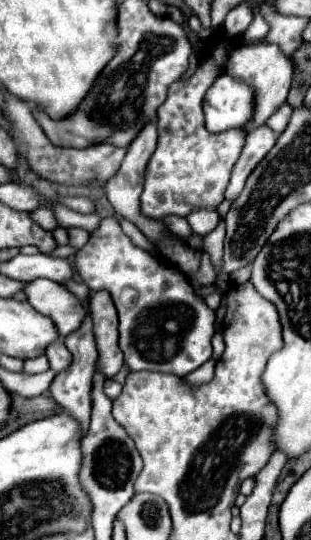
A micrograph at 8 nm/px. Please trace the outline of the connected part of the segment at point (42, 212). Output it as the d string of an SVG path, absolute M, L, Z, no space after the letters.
M39 207L35 211L31 211L31 219L37 221L39 227L43 227L45 231L53 231L57 227L57 221L55 221L55 215L49 207Z

